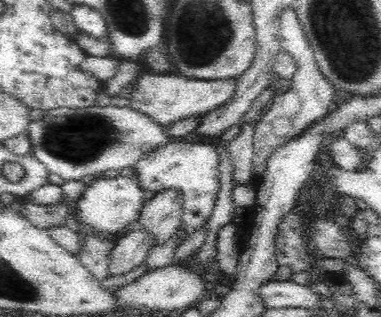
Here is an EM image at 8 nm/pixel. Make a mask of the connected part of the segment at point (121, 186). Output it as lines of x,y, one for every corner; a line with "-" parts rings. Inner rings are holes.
111,174
88,180
85,193
74,205
71,212
76,213
76,220
79,224
84,223
84,225
98,231
118,234
127,225
133,225
135,221
138,221
144,202
143,190
135,175
121,176
121,174

